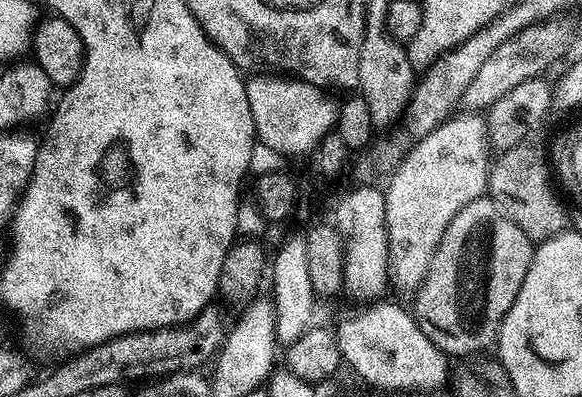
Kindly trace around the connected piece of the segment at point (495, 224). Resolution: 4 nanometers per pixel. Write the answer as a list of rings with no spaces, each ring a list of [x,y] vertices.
[[[491,197],[470,201],[470,205],[462,208],[446,229],[424,284],[415,294],[414,314],[422,333],[426,333],[433,345],[449,357],[467,357],[487,352],[488,346],[497,342],[506,313],[510,305],[514,305],[518,289],[522,289],[522,281],[526,281],[526,269],[530,269],[533,250],[533,240],[528,239],[526,233],[522,233],[522,229],[510,221],[510,217],[500,212]]]

